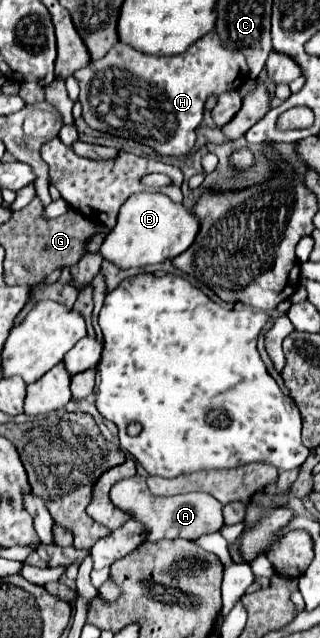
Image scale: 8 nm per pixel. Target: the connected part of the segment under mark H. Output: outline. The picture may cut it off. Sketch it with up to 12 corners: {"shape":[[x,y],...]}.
{"shape":[[214,31],[182,55],[116,43],[74,73],[88,127],[180,157],[248,79]]}

